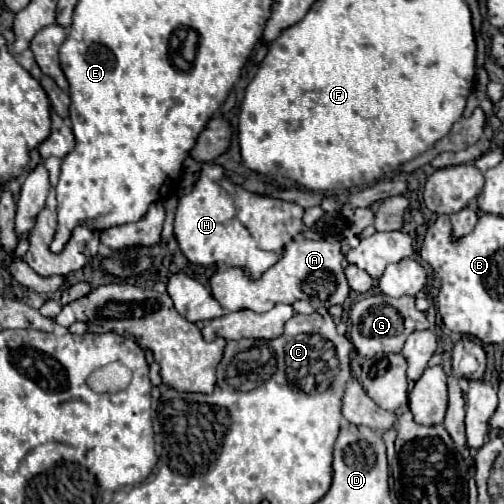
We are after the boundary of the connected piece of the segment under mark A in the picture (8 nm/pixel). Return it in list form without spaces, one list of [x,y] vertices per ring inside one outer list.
[[[297,238],[291,240],[279,258],[277,264],[273,264],[261,278],[253,280],[249,270],[231,266],[231,268],[219,268],[209,278],[209,288],[213,298],[223,306],[225,312],[235,310],[255,310],[255,312],[267,312],[275,304],[293,304],[297,300],[311,302],[313,308],[329,308],[333,304],[343,304],[349,296],[349,284],[343,274],[341,266],[343,254],[339,242],[327,242],[327,240],[307,240]]]

